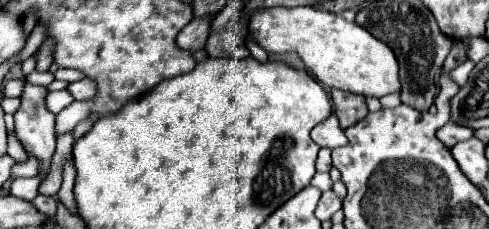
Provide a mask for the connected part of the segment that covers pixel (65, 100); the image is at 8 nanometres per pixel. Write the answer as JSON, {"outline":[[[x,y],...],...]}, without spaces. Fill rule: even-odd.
{"outline":[[[61,90],[61,92],[49,92],[47,96],[47,106],[51,112],[59,114],[63,108],[67,108],[75,98],[67,92],[67,90]]]}

